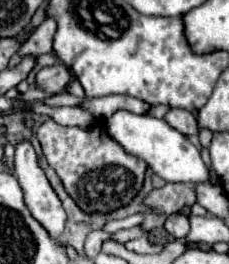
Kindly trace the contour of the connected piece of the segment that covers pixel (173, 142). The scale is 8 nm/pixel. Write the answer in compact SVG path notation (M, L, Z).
M117 111L107 119L107 129L109 135L117 143L121 143L129 155L141 157L153 169L153 173L157 173L167 183L213 183L199 149L177 129L165 125L163 119L149 115L133 115L129 111Z

